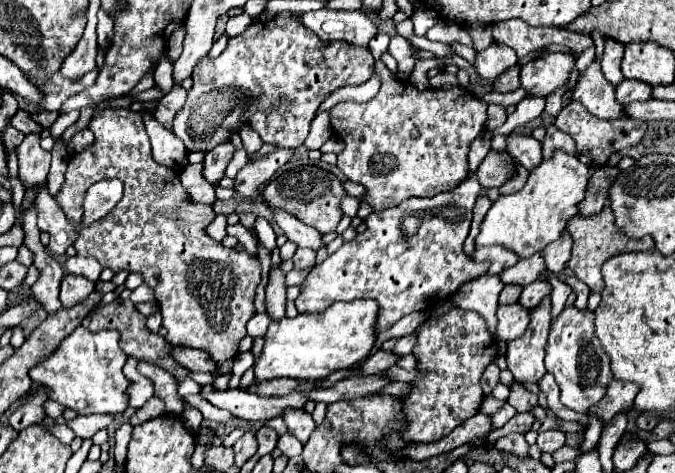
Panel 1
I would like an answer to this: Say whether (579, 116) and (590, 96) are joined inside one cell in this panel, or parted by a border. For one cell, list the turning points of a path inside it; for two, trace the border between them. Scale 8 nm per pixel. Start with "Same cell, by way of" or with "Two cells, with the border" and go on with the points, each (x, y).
Two cells, with the border (573, 101), (579, 100), (586, 107), (586, 110), (590, 112), (590, 114), (593, 114), (594, 116), (596, 116), (596, 118), (602, 120), (629, 119)

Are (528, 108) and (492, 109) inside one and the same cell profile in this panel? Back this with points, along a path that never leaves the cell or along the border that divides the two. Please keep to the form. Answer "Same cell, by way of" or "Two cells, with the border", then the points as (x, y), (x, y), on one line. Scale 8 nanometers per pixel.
Two cells, with the border (491, 132), (492, 130), (495, 130), (496, 128), (502, 126), (502, 124), (504, 124), (504, 122), (506, 122), (506, 120), (508, 119), (508, 116)

